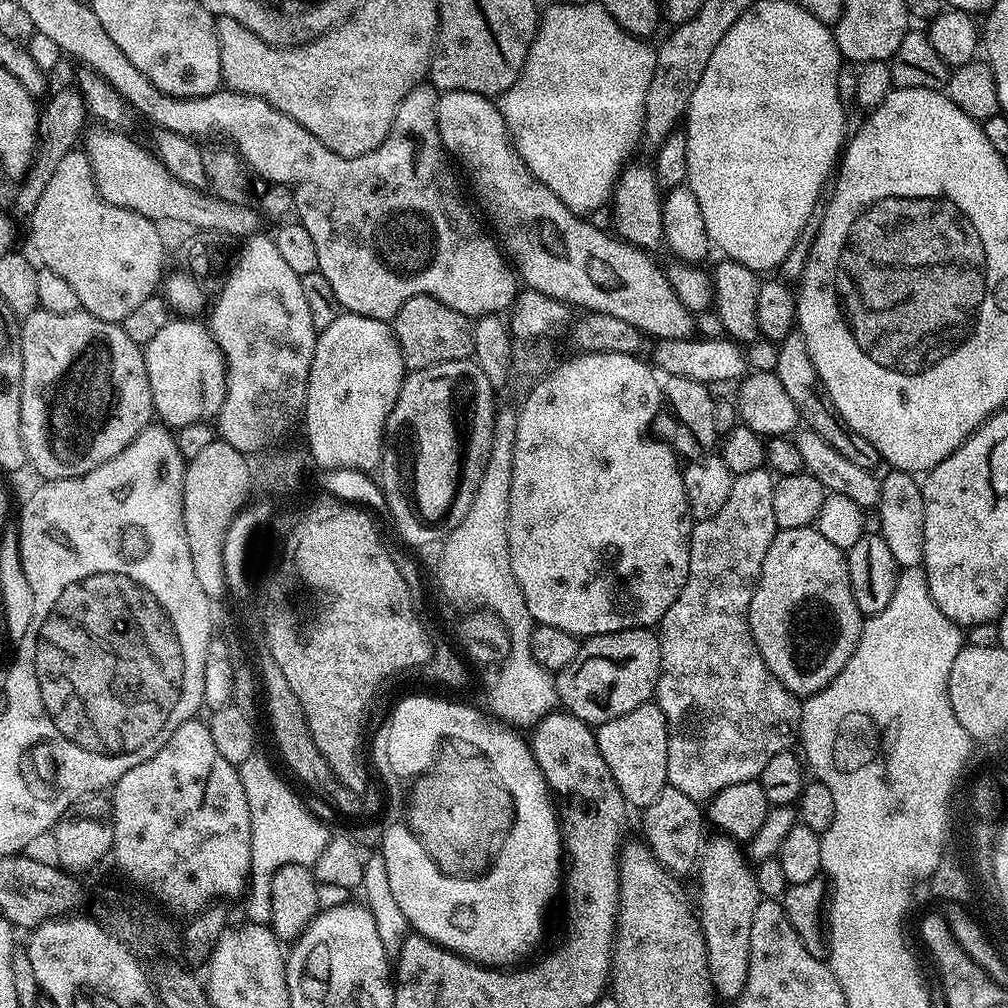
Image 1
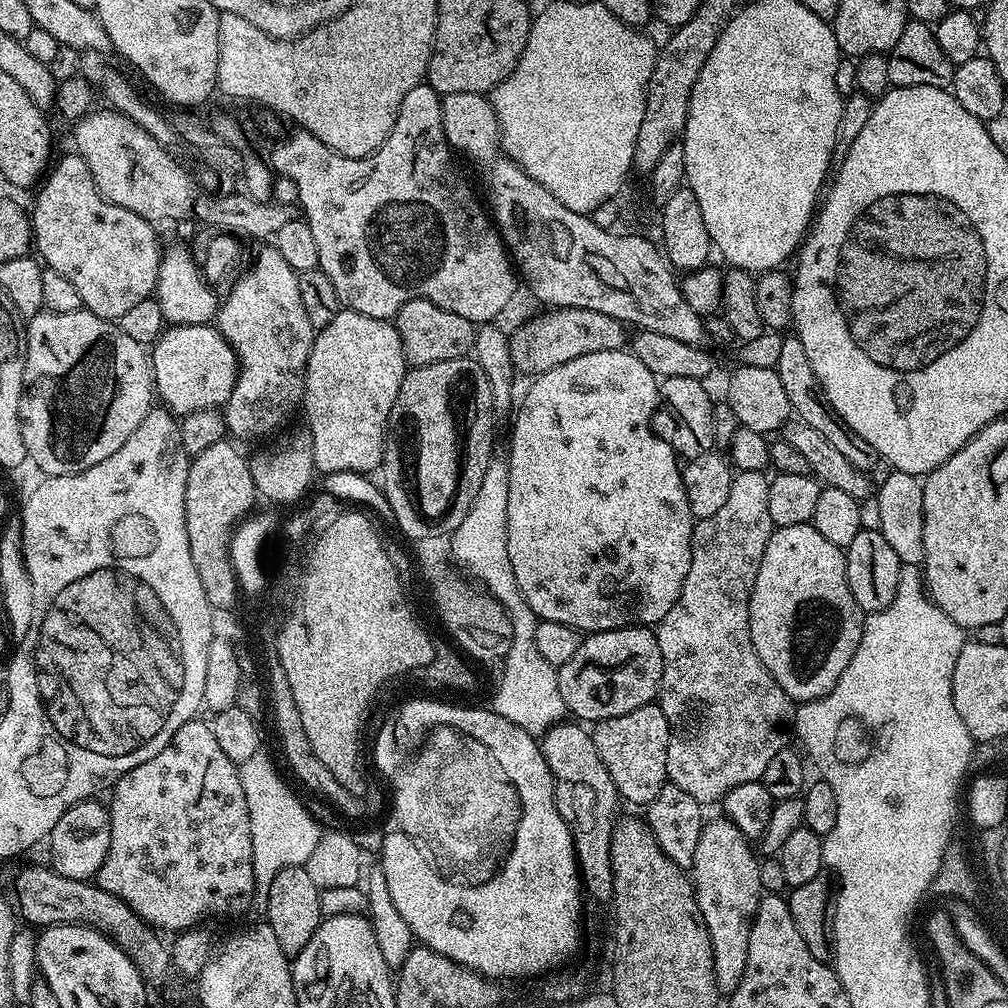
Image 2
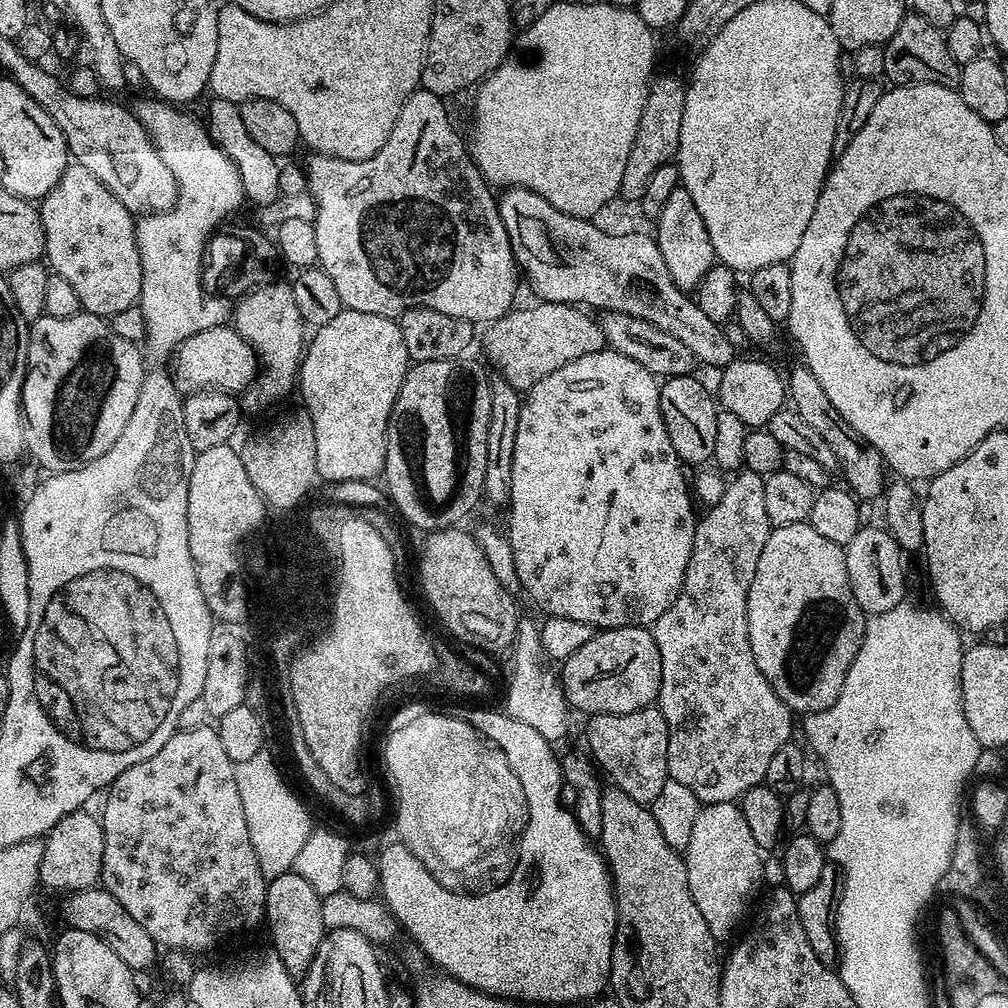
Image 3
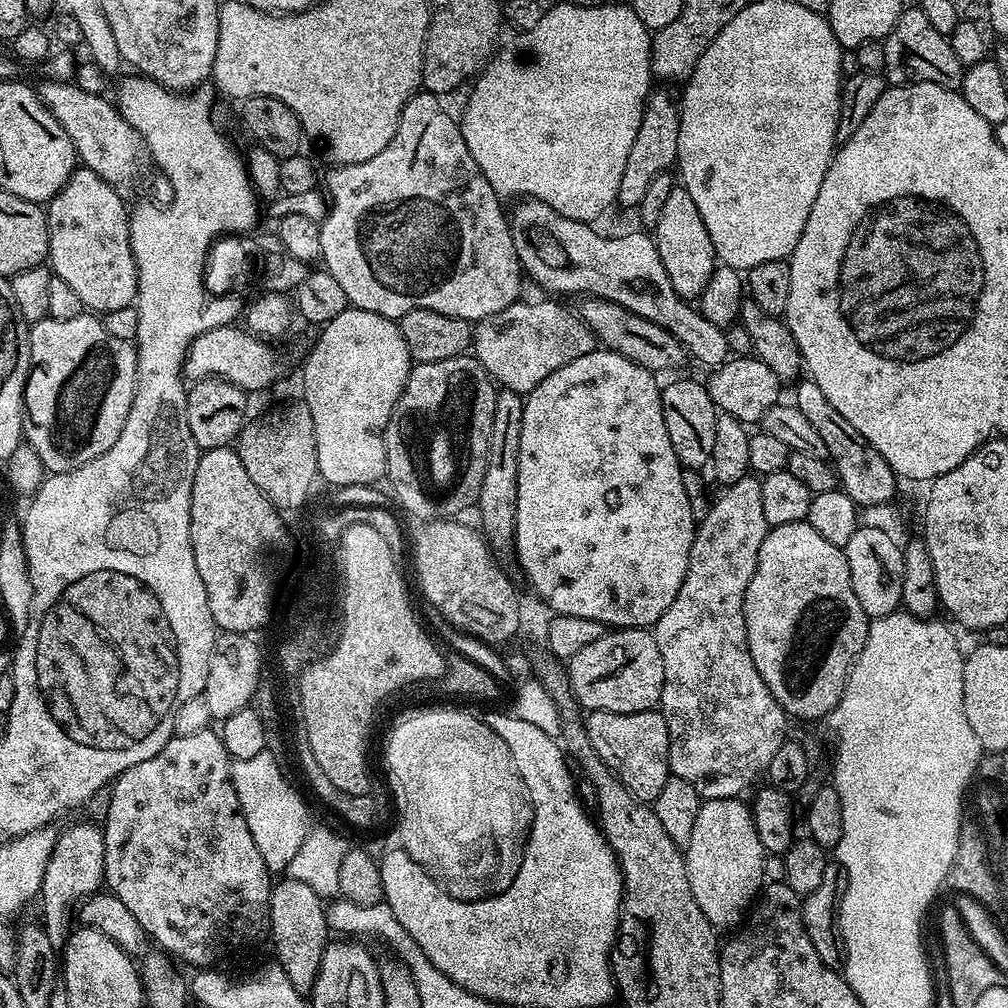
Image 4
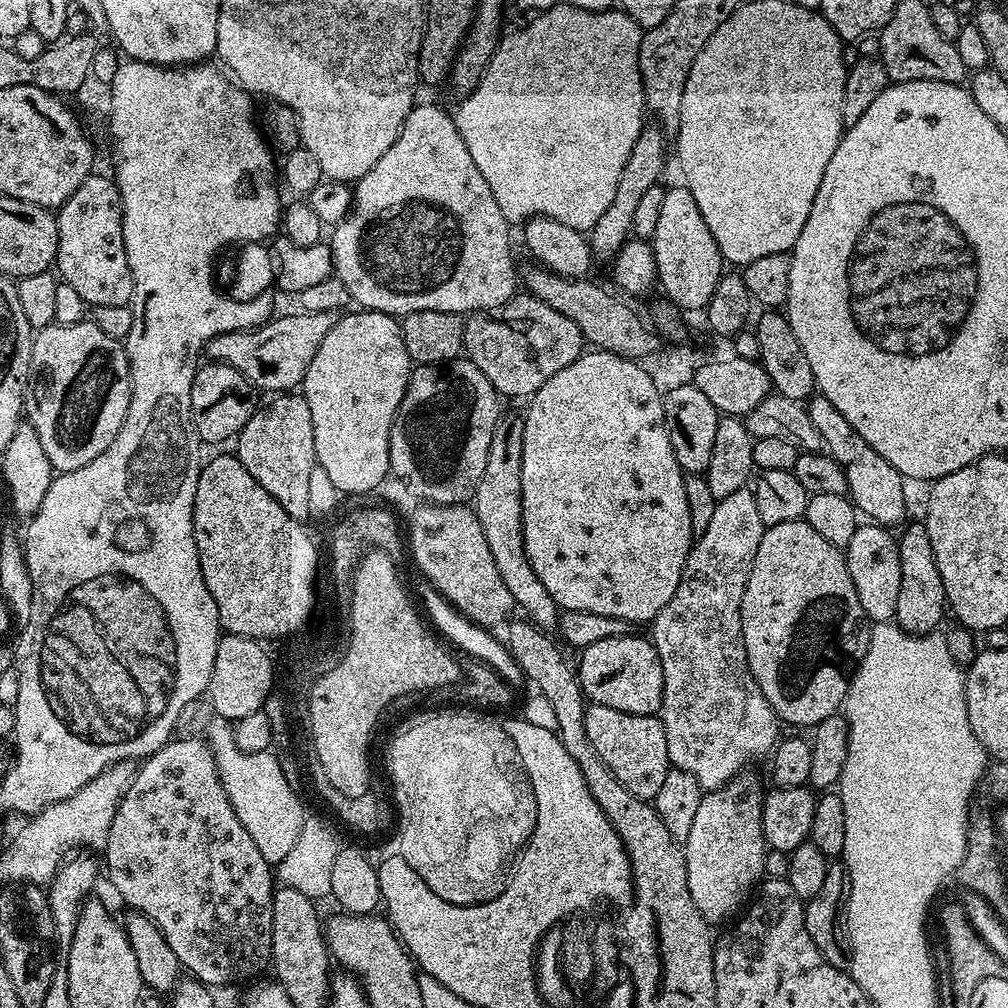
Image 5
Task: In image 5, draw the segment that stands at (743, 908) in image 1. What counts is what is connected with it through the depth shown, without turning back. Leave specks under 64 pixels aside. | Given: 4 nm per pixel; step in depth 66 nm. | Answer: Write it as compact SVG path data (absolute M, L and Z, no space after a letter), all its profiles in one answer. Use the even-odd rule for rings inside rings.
M745 770L720 788L705 791L701 795L700 805L694 813L694 823L690 825L690 834L682 844L690 898L694 898L694 906L698 906L698 910L713 926L719 926L723 920L731 921L749 903L764 876L766 845L762 830L762 810L766 792L760 789L760 780L751 771Z

